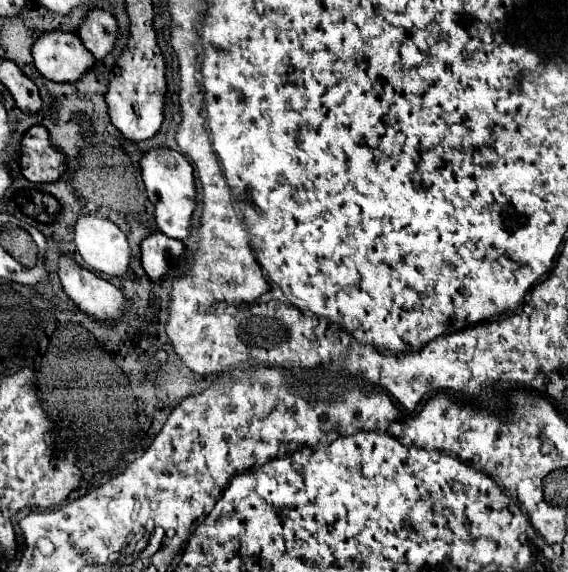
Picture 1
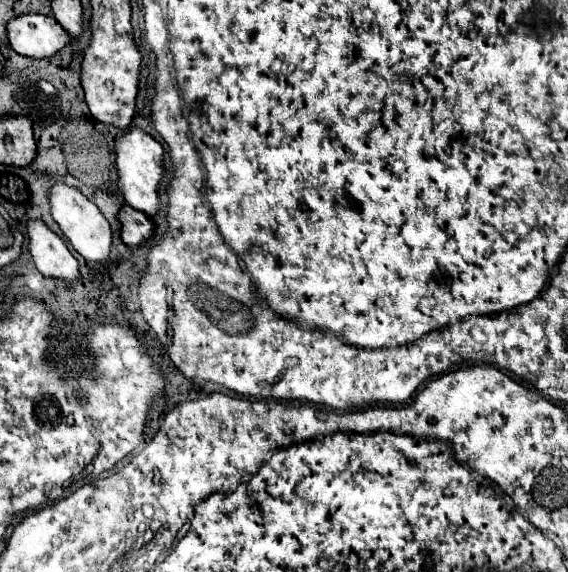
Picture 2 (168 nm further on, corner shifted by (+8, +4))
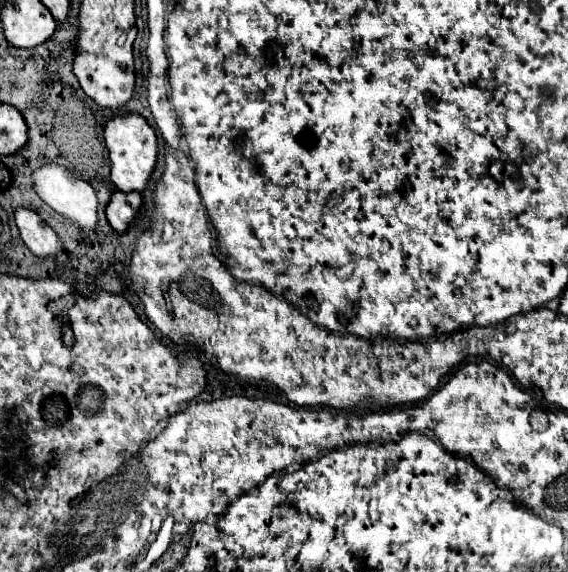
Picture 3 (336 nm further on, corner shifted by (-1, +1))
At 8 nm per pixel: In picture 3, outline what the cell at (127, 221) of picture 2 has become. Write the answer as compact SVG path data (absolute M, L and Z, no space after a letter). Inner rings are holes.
M115 191L107 205L107 221L117 233L125 233L133 219L139 215L143 199L139 193L121 193Z

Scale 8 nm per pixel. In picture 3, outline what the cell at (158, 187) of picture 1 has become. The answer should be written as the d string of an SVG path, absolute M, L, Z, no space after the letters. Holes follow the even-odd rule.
M141 115L115 117L105 125L105 143L111 159L111 179L115 187L123 193L145 193L151 173L157 165L157 135L153 127Z

